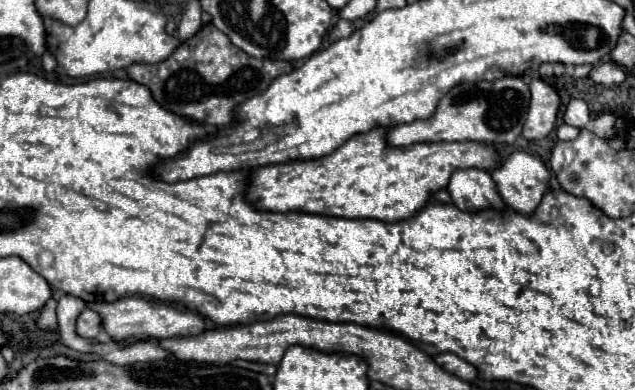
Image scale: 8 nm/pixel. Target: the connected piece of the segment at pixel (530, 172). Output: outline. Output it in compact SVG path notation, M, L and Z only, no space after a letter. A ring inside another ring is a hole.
M513 151L491 173L503 201L523 215L531 215L549 189L551 173L543 161L525 151Z

